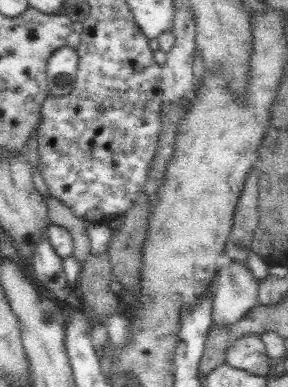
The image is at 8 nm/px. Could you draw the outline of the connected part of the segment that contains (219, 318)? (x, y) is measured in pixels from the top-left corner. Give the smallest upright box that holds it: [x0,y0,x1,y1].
[211,261,259,326]

